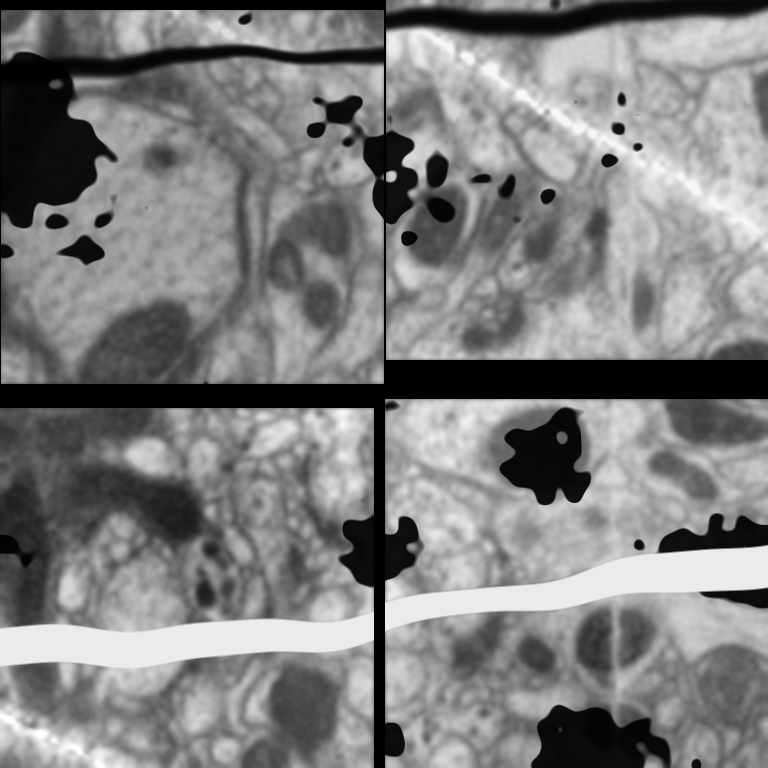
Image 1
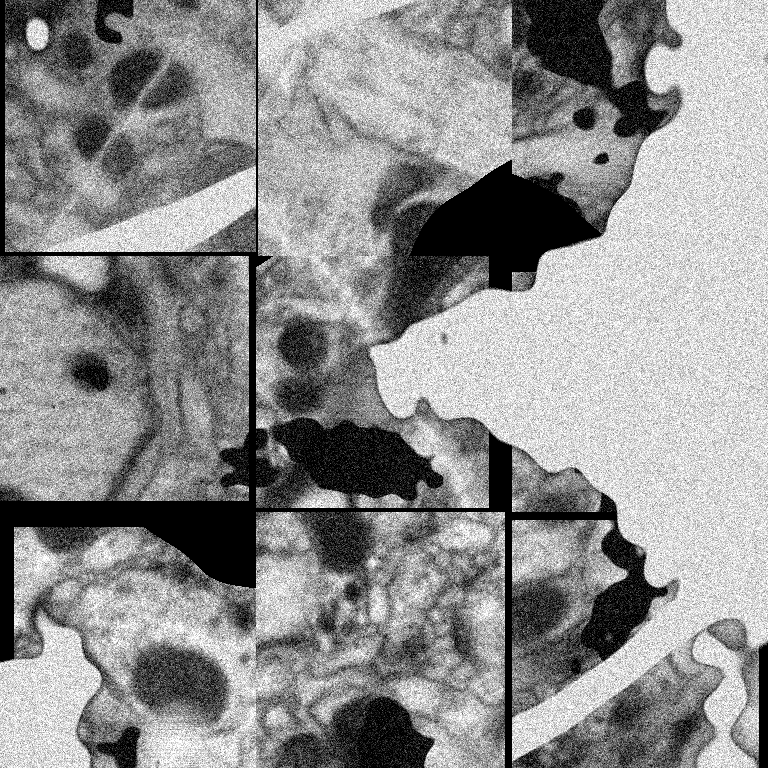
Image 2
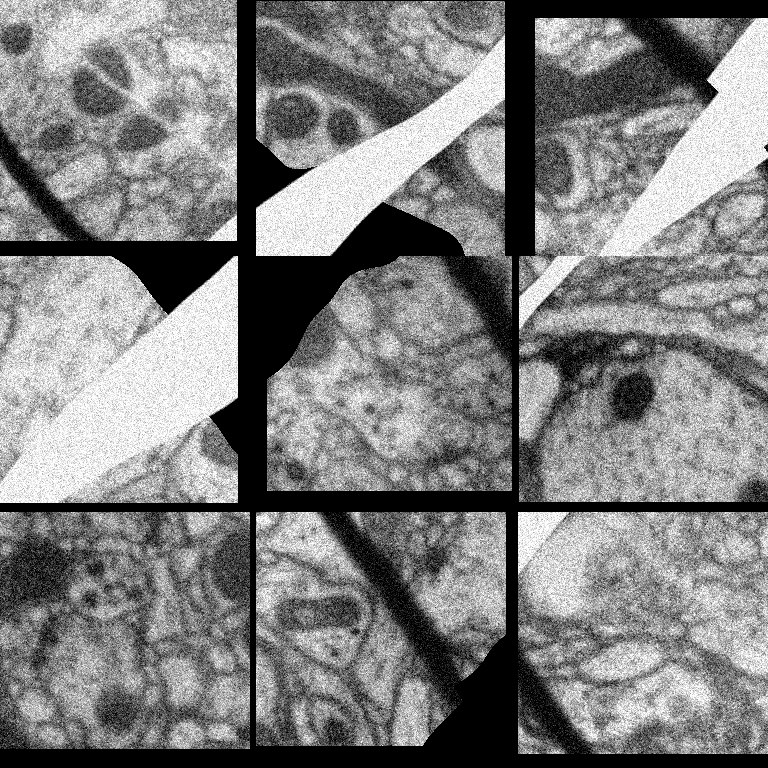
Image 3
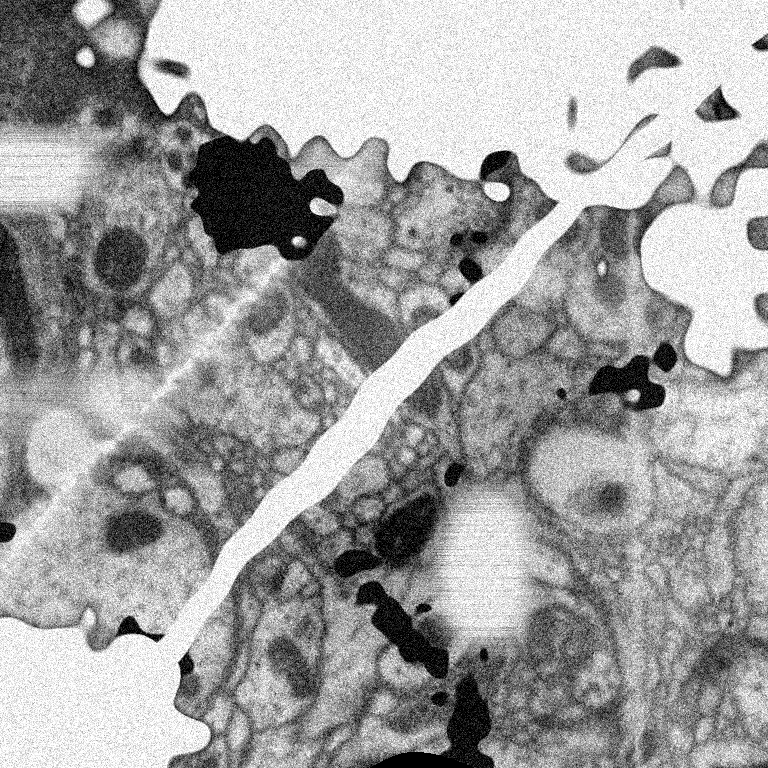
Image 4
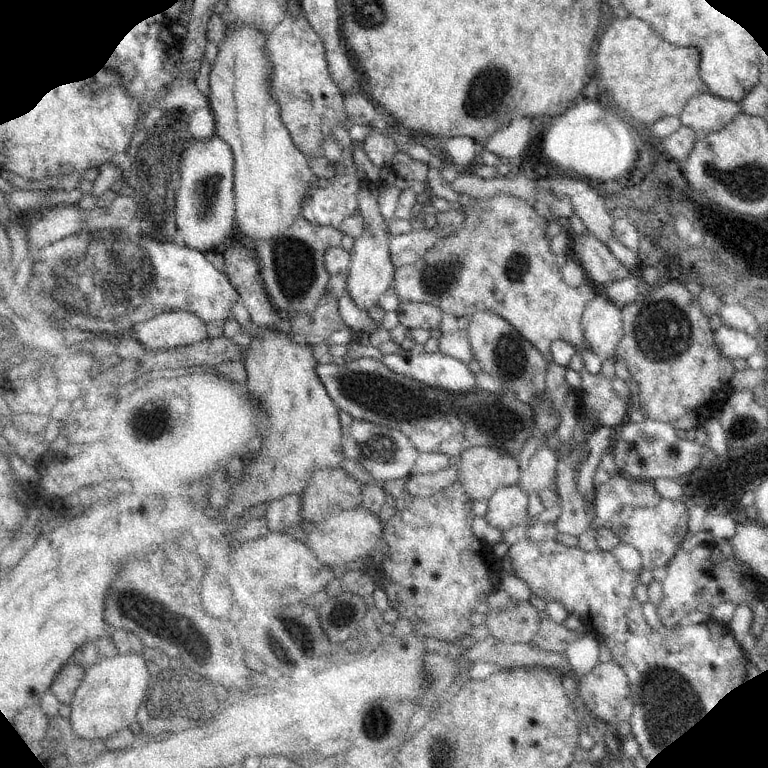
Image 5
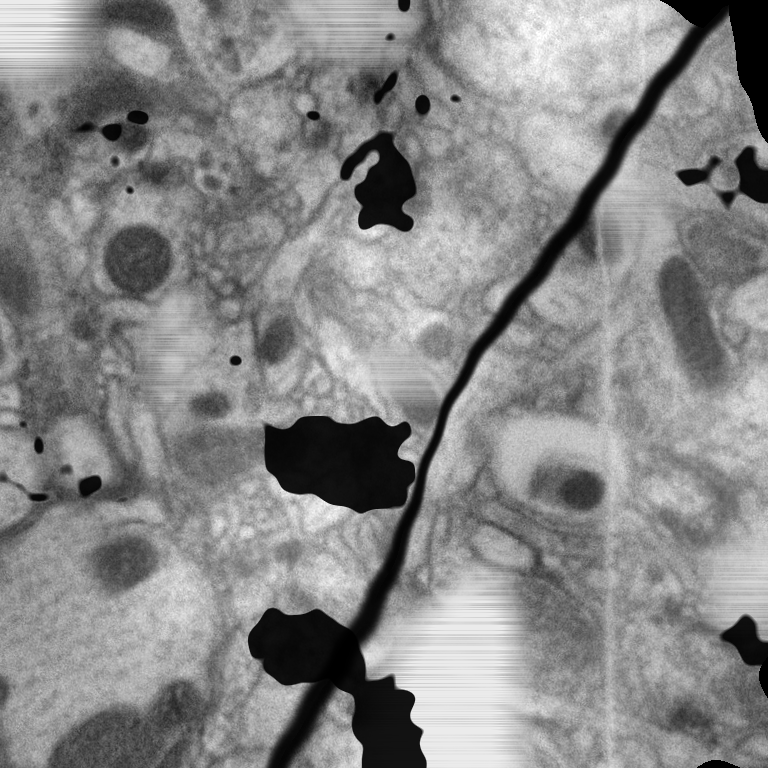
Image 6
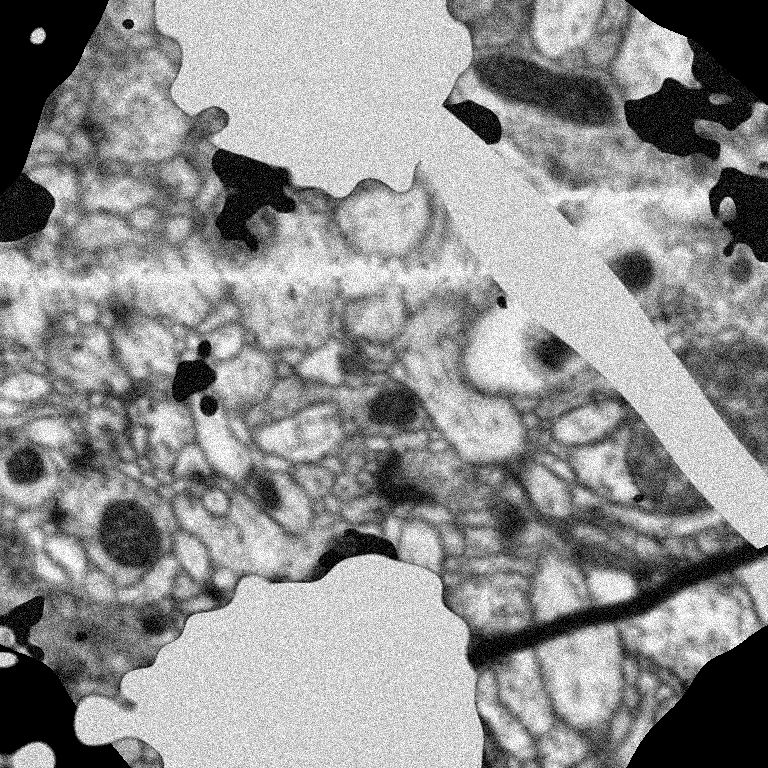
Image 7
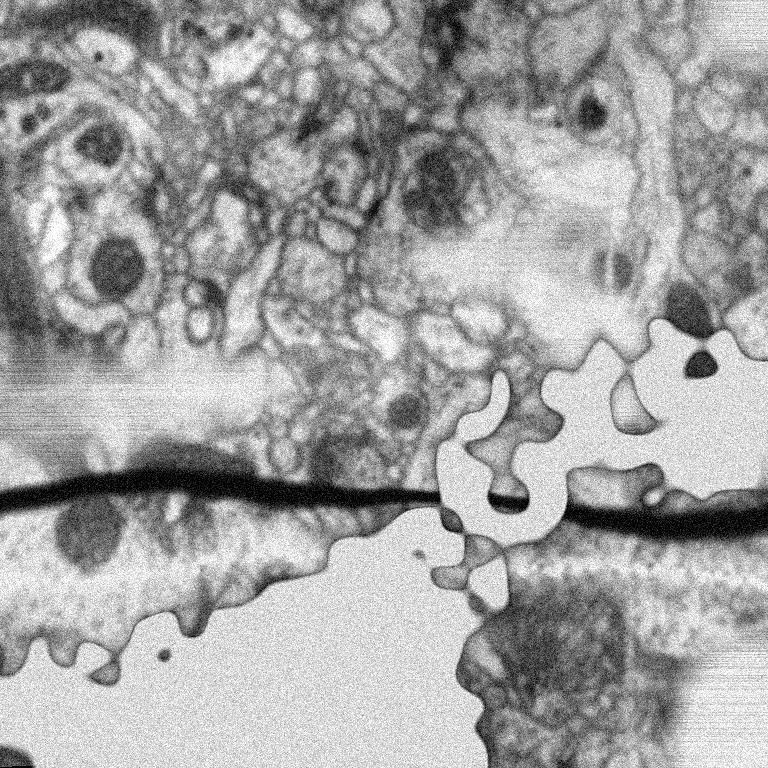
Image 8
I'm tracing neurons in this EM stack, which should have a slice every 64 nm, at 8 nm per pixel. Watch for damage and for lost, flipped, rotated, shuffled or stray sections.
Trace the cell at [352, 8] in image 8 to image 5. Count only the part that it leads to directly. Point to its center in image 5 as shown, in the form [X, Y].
[603, 691]

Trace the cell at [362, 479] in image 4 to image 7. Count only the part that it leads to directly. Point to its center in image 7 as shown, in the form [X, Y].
[421, 558]

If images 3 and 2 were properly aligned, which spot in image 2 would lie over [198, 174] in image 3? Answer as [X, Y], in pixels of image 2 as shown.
[49, 198]

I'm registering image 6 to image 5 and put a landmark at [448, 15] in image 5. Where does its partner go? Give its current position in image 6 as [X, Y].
[120, 644]

